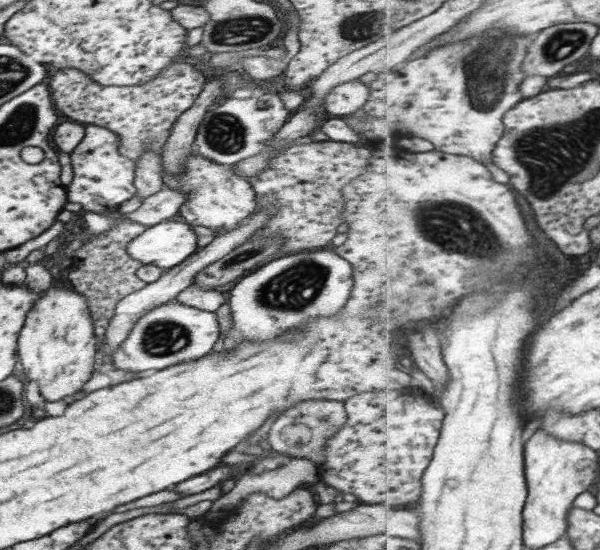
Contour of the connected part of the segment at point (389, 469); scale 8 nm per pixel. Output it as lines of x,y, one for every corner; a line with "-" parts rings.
412,387
400,389
400,390
383,390
383,391
364,391
360,394
351,396
350,399
346,399
343,402
343,409
346,413
346,420
344,424
323,444
324,448
324,462
322,466
319,466
316,470
316,476
320,482
336,489
342,495
352,494
356,498
362,500
362,504
384,504
384,506
394,506
400,508
400,504
410,504
410,502
418,503
422,495
422,478
426,473
426,470
430,467
430,460
434,456
437,450
436,444
438,440
441,440
441,430
445,424
445,412
442,412
440,408
436,408
434,404
430,404
428,400
424,398
416,398
412,396
410,389

